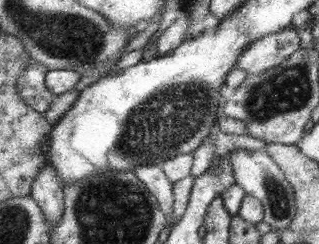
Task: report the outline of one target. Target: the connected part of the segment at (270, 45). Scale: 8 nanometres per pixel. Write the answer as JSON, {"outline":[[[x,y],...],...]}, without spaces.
{"outline":[[[284,28],[248,42],[242,55],[236,57],[234,68],[244,71],[246,76],[258,75],[275,66],[300,50],[298,34]]]}

